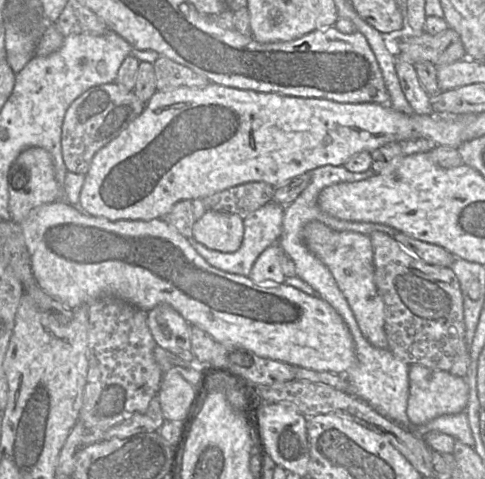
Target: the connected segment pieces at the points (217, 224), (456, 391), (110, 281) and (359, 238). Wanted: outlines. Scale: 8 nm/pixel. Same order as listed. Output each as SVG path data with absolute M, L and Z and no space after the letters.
M206 211L193 226L192 239L210 250L233 253L243 241L243 220L237 214Z
M421 365L409 366L407 416L413 425L422 425L442 415L465 411L469 400L469 386L464 378Z
M58 199L52 203L44 204L31 210L29 215L20 224L25 245L30 256L31 270L37 285L48 295L60 301L66 308L76 309L88 305L103 297L113 297L128 302L146 312L159 304L168 304L176 310L191 326L197 326L216 342L225 345L234 345L247 349L259 357L281 361L296 367L314 371L344 374L354 363L354 340L348 326L338 312L320 297L312 297L302 291L283 284L257 284L248 276L224 272L209 265L193 248L189 239L178 233L164 218L149 221L119 220L110 221L103 217L87 215L77 206L65 200Z
M312 221L303 228L302 240L332 273L366 340L375 348L389 349L385 332L385 306L375 282L374 250L370 236L336 231L319 221Z

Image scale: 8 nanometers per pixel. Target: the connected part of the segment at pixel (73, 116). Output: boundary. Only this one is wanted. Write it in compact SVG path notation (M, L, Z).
M117 82L93 87L75 99L68 108L62 125L61 147L67 170L72 173L86 175L95 154L119 136L143 112L145 107L146 103L142 102L133 90L127 90Z

